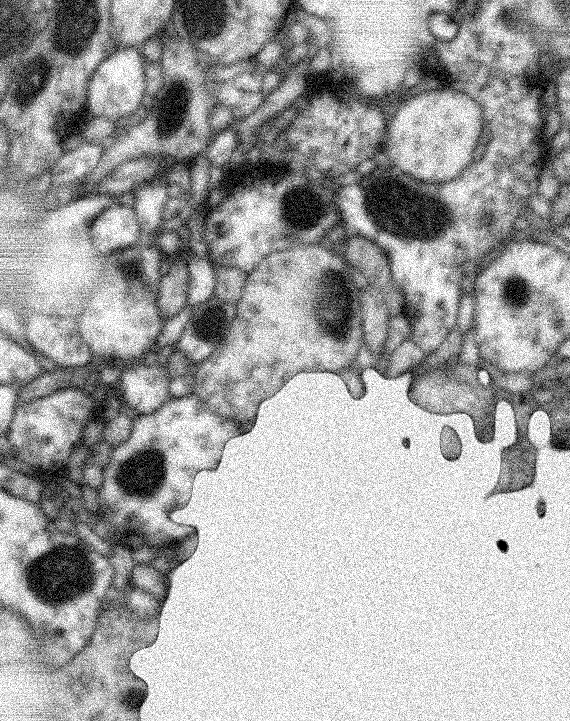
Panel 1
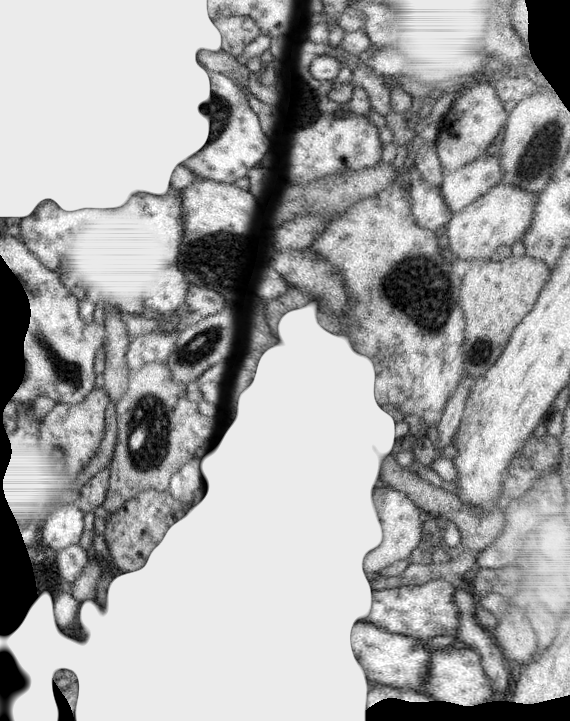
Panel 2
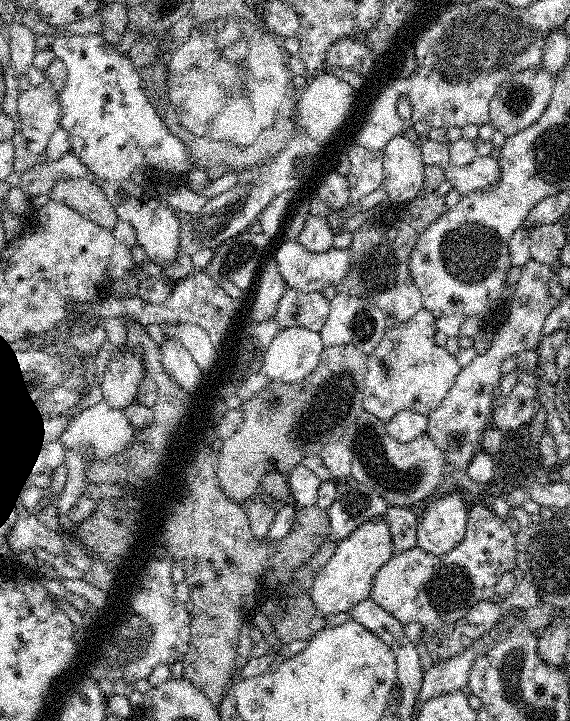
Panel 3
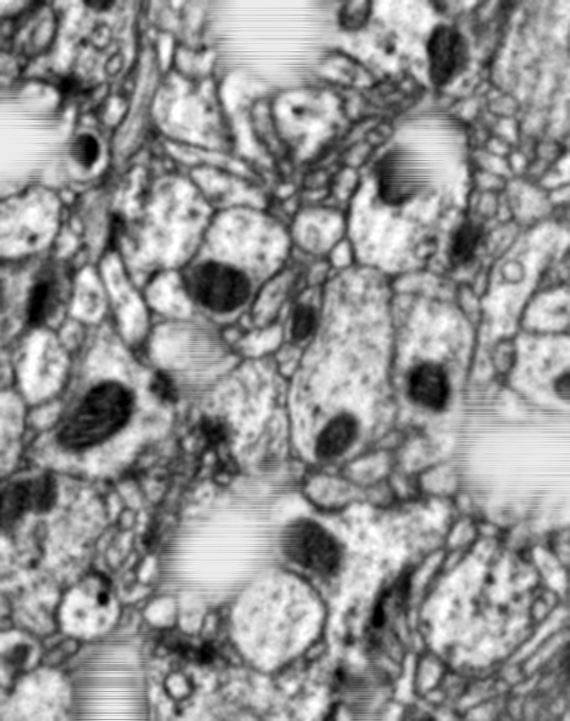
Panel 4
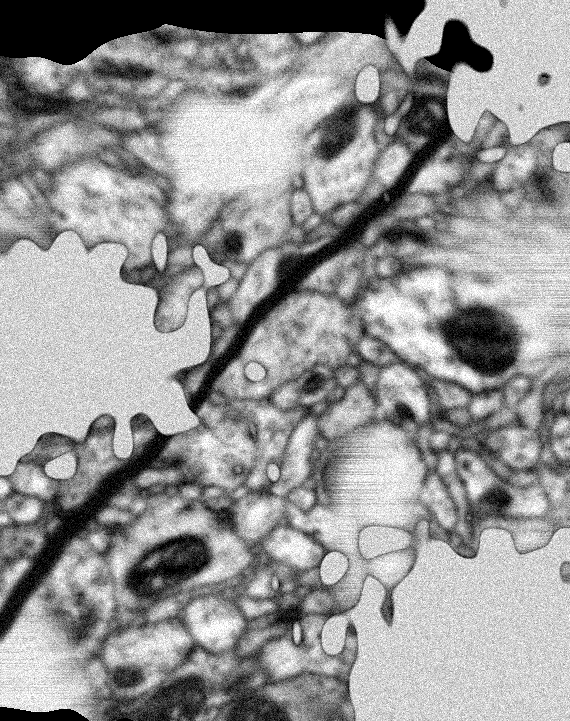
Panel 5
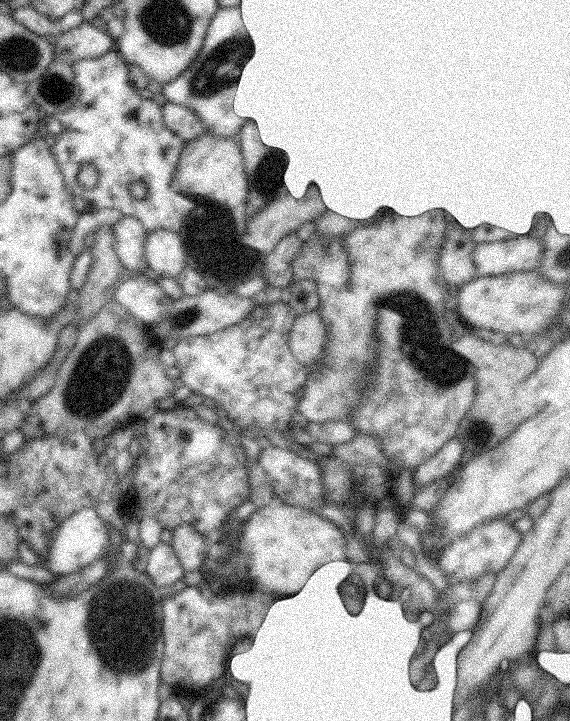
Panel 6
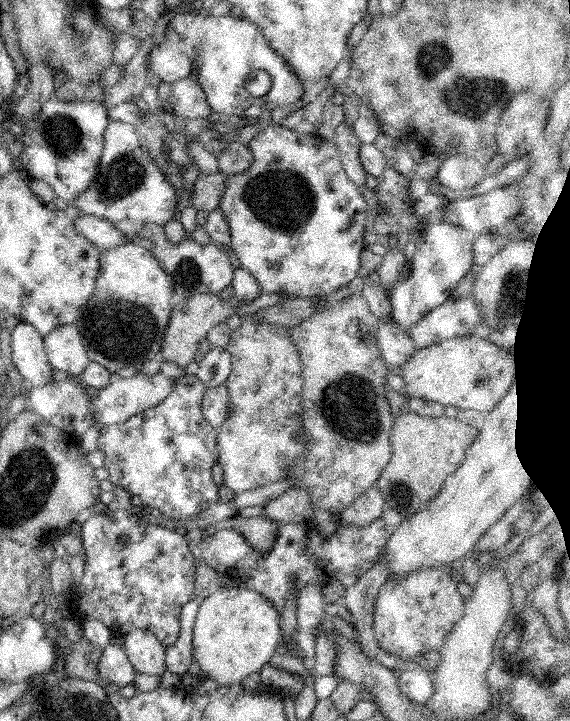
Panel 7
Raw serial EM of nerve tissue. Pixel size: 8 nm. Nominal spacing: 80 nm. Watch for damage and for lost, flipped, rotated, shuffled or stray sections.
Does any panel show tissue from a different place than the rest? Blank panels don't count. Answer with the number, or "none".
3

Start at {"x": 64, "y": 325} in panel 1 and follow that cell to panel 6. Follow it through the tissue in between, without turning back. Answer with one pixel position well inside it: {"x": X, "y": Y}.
{"x": 185, "y": 126}

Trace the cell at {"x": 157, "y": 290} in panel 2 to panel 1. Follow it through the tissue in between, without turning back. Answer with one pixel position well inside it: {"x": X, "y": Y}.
{"x": 117, "y": 227}

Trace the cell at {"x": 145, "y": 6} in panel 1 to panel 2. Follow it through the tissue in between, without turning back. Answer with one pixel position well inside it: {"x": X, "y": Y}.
{"x": 71, "y": 436}

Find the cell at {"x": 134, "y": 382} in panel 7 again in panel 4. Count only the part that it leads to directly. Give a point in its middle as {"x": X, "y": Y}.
{"x": 255, "y": 343}

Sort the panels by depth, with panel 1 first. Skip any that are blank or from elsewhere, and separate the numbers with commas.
1, 4, 5, 7, 6, 2

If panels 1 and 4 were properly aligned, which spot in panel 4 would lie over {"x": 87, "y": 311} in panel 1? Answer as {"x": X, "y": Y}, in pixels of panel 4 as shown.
{"x": 225, "y": 227}

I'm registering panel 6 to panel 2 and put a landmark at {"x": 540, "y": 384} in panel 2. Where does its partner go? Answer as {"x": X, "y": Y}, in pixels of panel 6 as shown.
{"x": 524, "y": 483}

